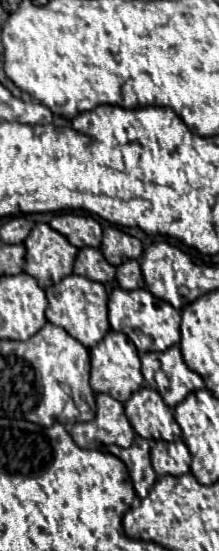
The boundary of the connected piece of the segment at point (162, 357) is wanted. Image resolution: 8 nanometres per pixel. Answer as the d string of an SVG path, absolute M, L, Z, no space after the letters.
M170 347L162 353L142 355L142 373L150 387L152 387L152 377L158 369L162 369L170 381L168 389L162 391L162 399L170 409L174 409L180 401L186 399L186 395L190 395L194 391L194 383L190 379L192 371L186 367L178 347Z

